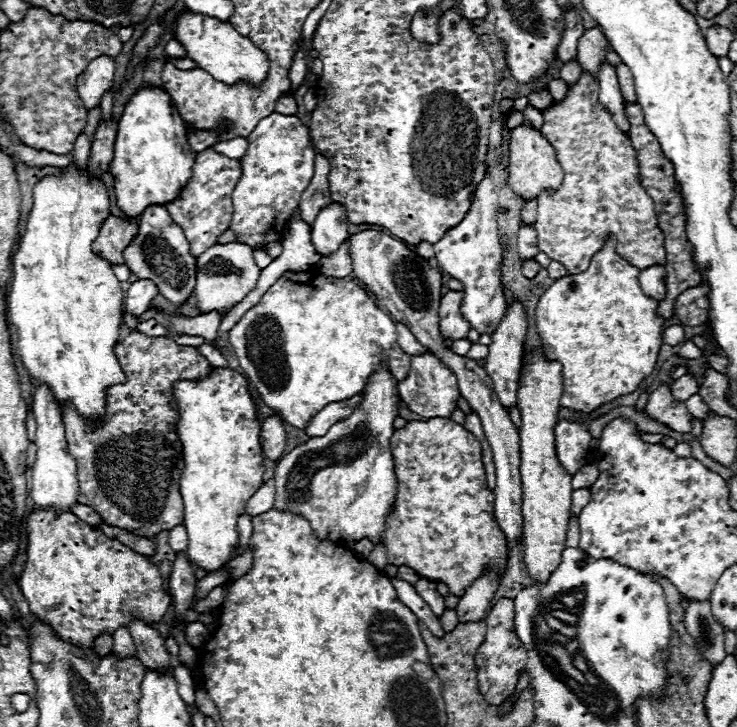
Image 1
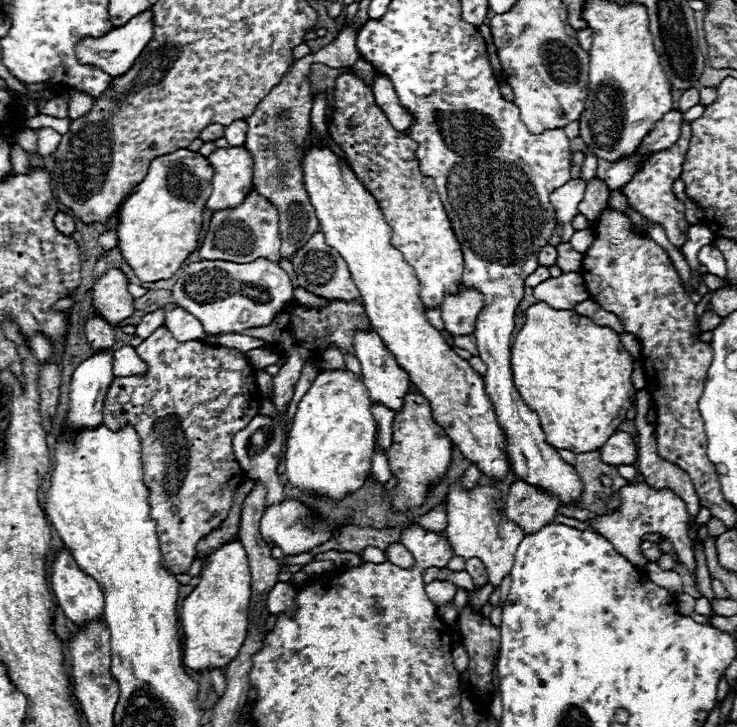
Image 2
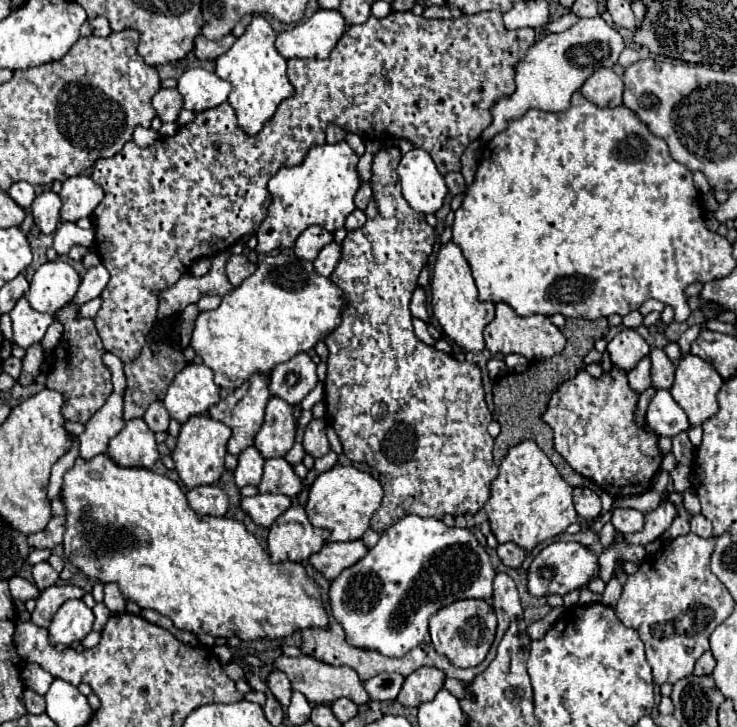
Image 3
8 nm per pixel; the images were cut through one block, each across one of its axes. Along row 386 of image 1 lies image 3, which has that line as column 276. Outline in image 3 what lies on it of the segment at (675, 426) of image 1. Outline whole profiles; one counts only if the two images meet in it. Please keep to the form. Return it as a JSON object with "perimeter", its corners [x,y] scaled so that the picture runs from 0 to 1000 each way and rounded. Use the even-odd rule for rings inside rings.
{"perimeter":[[[380,900],[374,908],[372,908],[372,916],[385,924],[391,933],[393,933],[393,941],[396,941],[396,949],[399,952],[410,952],[415,957],[415,963],[423,968],[423,971],[437,968],[450,968],[453,963],[459,960],[475,960],[480,968],[497,968],[499,966],[499,955],[491,944],[491,935],[486,933],[486,927],[478,922],[478,919],[469,919],[469,916],[448,916],[448,913],[437,913],[434,908],[426,908],[421,902],[388,902],[388,900]]]}

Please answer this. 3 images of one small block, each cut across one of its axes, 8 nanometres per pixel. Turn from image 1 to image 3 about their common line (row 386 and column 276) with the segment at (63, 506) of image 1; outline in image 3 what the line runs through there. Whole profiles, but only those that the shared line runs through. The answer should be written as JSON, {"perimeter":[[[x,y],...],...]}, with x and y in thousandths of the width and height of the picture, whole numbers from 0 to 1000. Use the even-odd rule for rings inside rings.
{"perimeter":[[[431,14],[415,30],[380,44],[374,69],[388,80],[445,80],[456,58],[469,41],[469,30],[459,14]]]}

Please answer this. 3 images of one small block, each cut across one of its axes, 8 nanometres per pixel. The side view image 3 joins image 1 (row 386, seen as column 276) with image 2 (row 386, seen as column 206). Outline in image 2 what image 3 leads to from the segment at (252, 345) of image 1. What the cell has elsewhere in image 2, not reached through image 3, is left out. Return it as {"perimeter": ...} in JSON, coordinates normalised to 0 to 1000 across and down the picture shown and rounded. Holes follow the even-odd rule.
{"perimeter":[[[437,509],[437,512],[431,512],[431,517],[426,520],[421,536],[407,550],[407,556],[402,561],[402,569],[399,569],[399,578],[396,578],[396,589],[391,594],[391,608],[388,608],[388,622],[385,622],[388,624],[388,660],[396,669],[402,669],[402,671],[407,671],[412,677],[423,677],[423,680],[431,680],[431,682],[445,682],[445,685],[453,685],[453,688],[461,688],[472,677],[483,677],[494,666],[494,660],[497,660],[497,655],[502,652],[502,644],[505,644],[507,600],[510,600],[510,578],[507,578],[507,572],[502,567],[505,556],[507,553],[502,550],[502,542],[499,542],[499,534],[494,531],[494,520],[491,517],[483,517],[483,514],[472,512],[472,509]]]}

